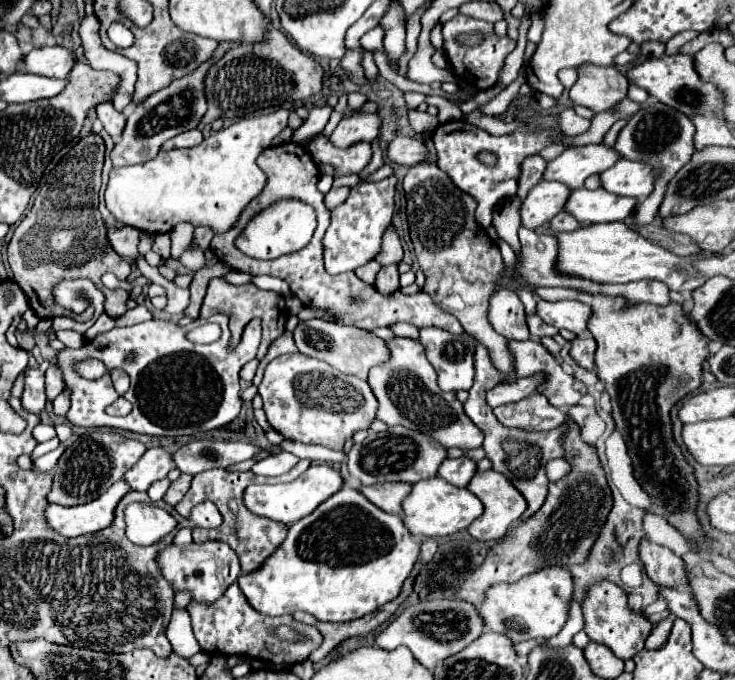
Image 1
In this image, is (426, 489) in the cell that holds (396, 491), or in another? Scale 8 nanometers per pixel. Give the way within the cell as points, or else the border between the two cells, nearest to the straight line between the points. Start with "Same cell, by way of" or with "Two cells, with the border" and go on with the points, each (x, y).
Two cells, with the border (402, 515), (402, 503), (405, 501), (405, 498), (408, 498), (408, 495), (411, 493), (412, 485)

